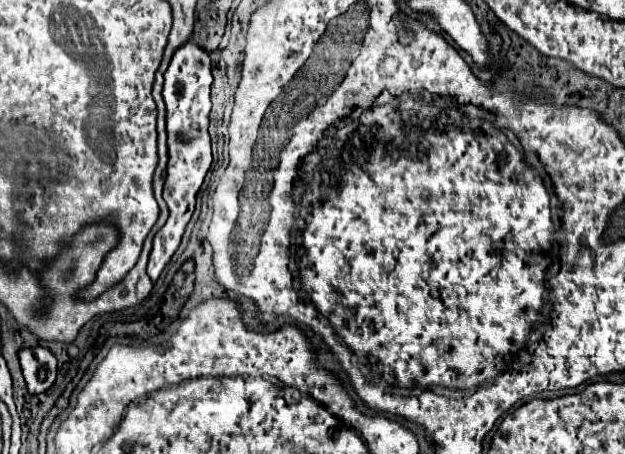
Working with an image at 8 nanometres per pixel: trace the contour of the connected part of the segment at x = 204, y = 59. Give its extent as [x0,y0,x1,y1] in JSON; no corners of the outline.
[147,39,211,281]

